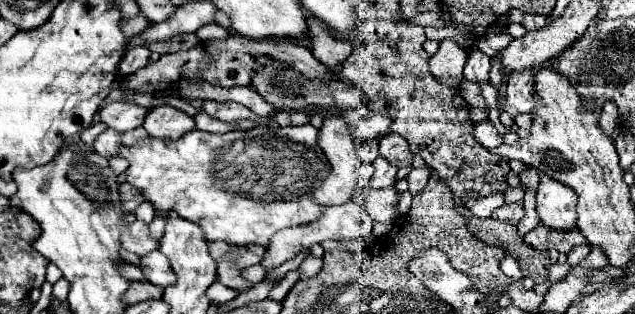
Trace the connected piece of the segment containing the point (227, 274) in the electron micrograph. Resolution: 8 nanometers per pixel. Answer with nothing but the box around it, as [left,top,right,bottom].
[217,261,247,293]

